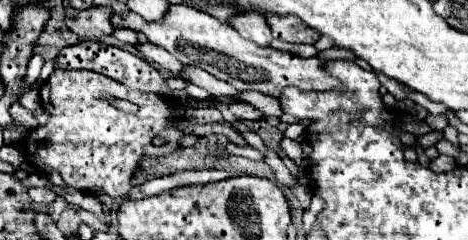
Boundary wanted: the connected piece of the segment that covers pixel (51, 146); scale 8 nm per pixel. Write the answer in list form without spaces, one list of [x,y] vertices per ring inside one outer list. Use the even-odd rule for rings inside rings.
[[[56,66],[52,76],[42,84],[40,96],[50,120],[28,132],[26,152],[38,170],[44,166],[56,170],[68,186],[80,192],[102,190],[114,200],[126,200],[144,156],[164,158],[182,148],[180,138],[186,132],[176,126],[178,118],[174,112],[182,108],[178,102],[174,104],[174,100],[152,92],[144,94],[128,90],[104,74],[92,70],[64,70]],[[100,94],[128,100],[140,110],[138,114],[122,114],[108,102],[100,100]],[[154,136],[166,136],[170,142],[164,148],[156,148],[152,144]]]

